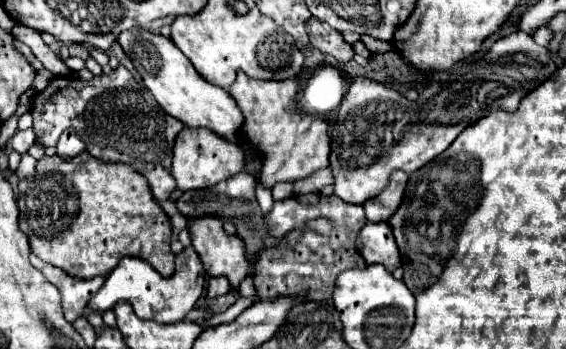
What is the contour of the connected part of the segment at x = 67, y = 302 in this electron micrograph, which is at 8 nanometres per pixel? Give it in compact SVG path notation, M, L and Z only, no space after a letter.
M34 253L30 255L30 261L34 267L38 267L46 277L48 281L52 281L60 295L62 295L62 309L64 309L64 317L66 321L74 321L78 319L86 307L88 307L88 301L90 297L104 285L106 277L94 277L94 279L76 279L76 277L70 277L66 271L38 259Z

